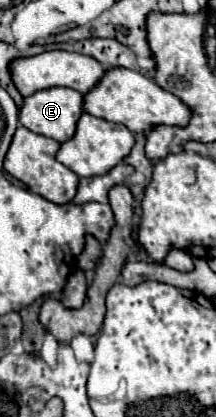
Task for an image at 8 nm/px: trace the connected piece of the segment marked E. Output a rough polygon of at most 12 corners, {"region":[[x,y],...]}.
{"region":[[47,88],[23,98],[19,122],[57,142],[69,140],[83,94]]}

